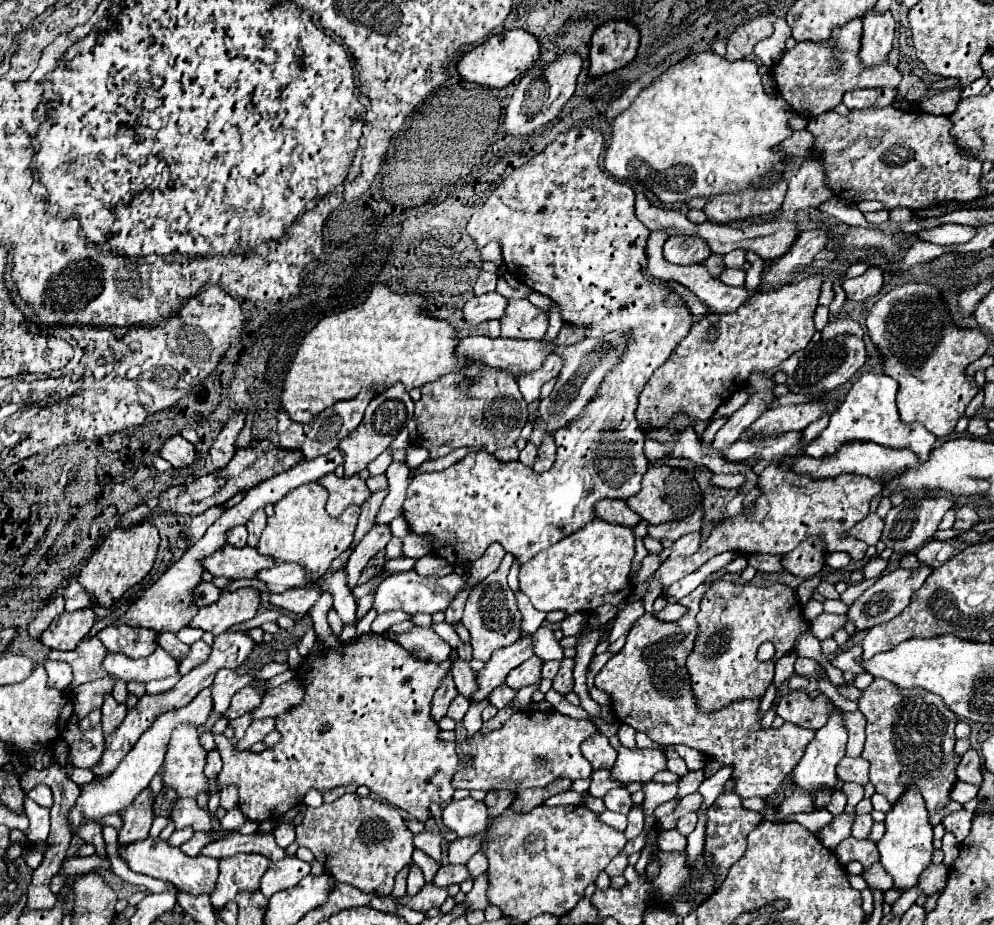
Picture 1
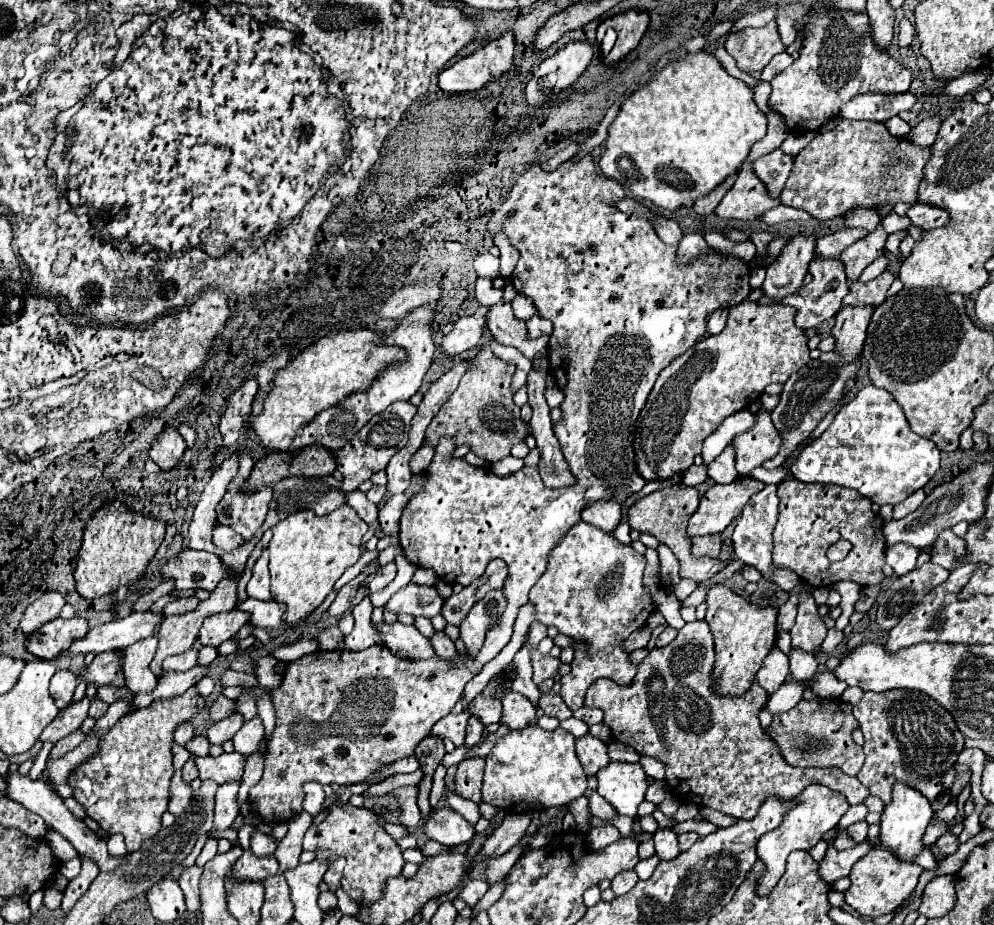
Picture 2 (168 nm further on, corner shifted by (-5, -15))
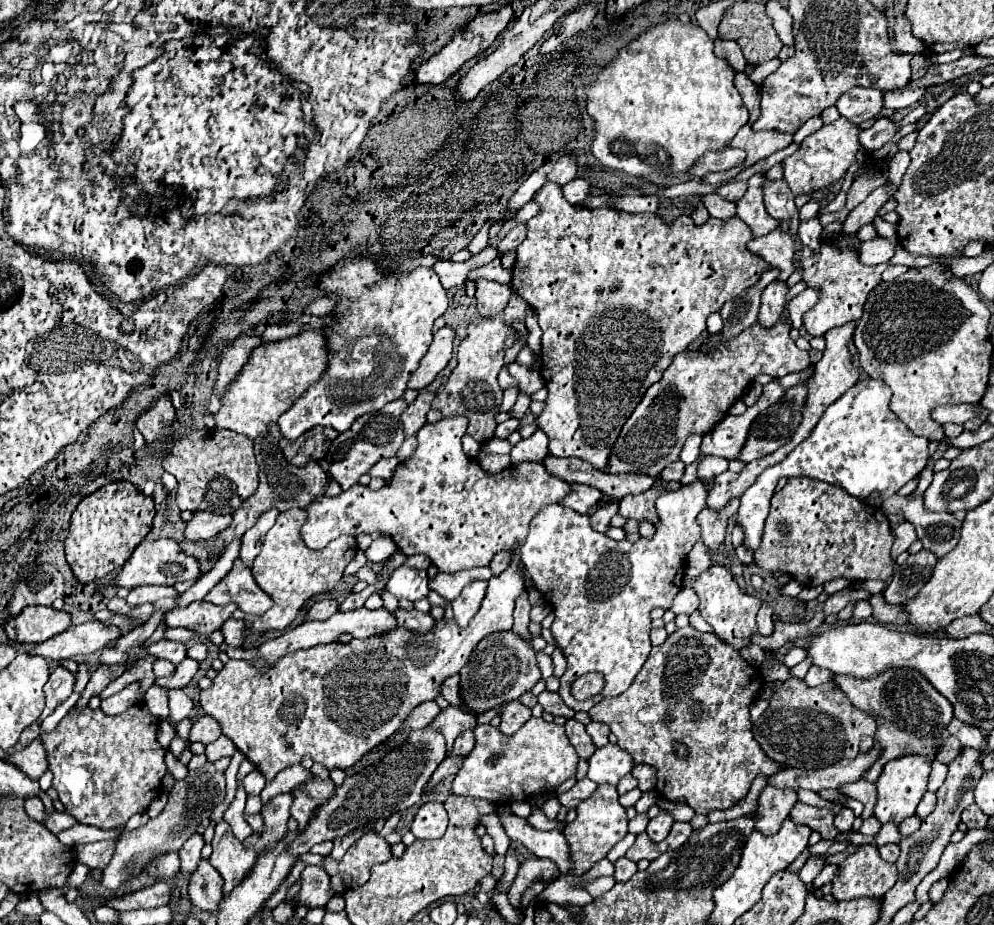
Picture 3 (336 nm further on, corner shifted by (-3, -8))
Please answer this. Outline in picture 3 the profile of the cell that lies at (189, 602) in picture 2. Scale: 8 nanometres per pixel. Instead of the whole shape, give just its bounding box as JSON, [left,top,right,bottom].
[126,585,178,605]

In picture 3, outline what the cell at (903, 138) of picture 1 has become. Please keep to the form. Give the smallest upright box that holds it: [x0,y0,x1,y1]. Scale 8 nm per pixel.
[784,117,862,197]

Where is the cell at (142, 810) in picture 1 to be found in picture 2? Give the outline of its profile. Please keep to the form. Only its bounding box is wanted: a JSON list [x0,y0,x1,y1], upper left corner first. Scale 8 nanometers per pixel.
[68,688,204,852]

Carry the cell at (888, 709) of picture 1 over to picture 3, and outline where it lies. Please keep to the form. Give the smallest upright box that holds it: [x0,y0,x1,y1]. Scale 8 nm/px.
[834,669,952,783]

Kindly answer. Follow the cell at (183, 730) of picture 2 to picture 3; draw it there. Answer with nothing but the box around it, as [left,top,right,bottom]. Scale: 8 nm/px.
[168,689,194,725]

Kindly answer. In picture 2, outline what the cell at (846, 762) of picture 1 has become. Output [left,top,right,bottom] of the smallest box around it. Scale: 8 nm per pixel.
[584,622,870,820]

